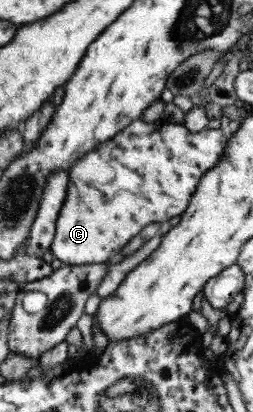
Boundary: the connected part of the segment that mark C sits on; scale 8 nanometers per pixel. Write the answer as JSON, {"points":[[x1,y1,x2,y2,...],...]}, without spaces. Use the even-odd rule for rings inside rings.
{"points":[[131,121,110,140,84,153,67,170,67,191,55,220,50,253,62,265,103,263,145,225,163,223,163,213,167,220,179,216,187,207,199,178,220,160,226,139,219,128,193,133,181,124,155,127,154,122],[111,159,117,160,119,185,121,179,129,179,129,185,125,189,115,185,117,197,107,199,101,191,91,187,85,177,105,177,103,169,99,173,97,169]]}

